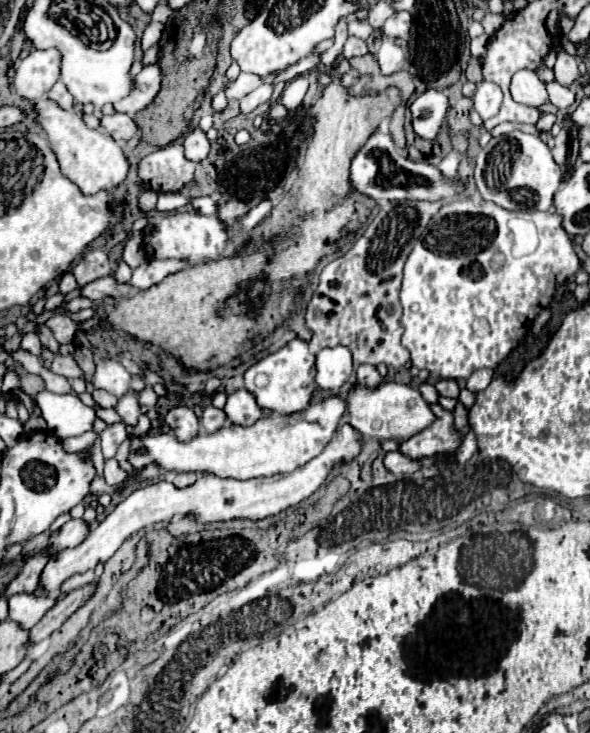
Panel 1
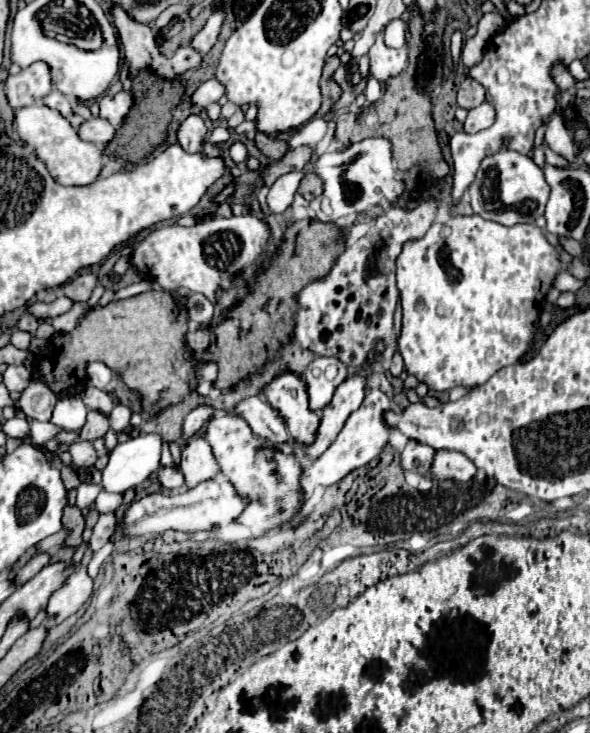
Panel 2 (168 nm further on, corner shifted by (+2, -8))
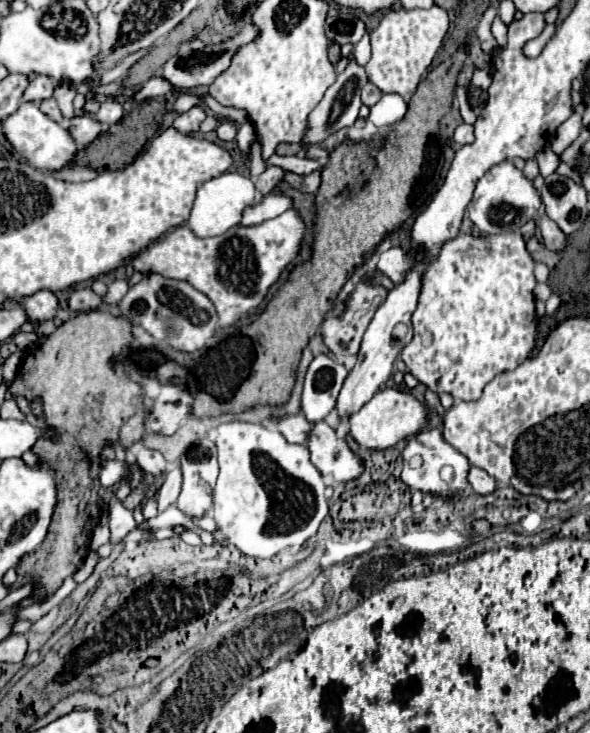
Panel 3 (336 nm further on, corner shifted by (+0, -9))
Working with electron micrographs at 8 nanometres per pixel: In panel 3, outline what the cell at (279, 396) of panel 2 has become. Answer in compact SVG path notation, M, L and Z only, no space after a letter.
M324 421L314 423L308 433L306 447L310 449L312 463L322 475L334 477L334 481L350 481L362 473L362 463L354 457L348 443L338 439L334 429Z

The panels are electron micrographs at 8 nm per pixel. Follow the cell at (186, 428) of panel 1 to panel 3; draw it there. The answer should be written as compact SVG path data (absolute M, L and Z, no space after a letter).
M202 441L190 447L182 457L182 491L178 497L178 509L192 517L202 517L210 503L212 491L218 477L216 445L212 441Z

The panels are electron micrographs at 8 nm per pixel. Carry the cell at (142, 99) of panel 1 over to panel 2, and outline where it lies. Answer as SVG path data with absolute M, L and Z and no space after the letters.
M118 92L114 96L106 94L98 100L100 104L100 118L106 118L116 130L122 126L122 120L132 108L132 94L130 92Z

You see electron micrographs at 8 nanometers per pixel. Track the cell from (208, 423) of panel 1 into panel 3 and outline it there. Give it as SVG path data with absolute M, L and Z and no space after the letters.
M230 421L218 425L218 463L220 475L214 487L214 521L224 531L228 541L238 547L244 555L272 557L284 547L300 547L312 535L328 515L328 499L324 495L326 485L322 483L320 471L310 461L310 451L304 445L290 445L282 433L274 427L260 423Z

